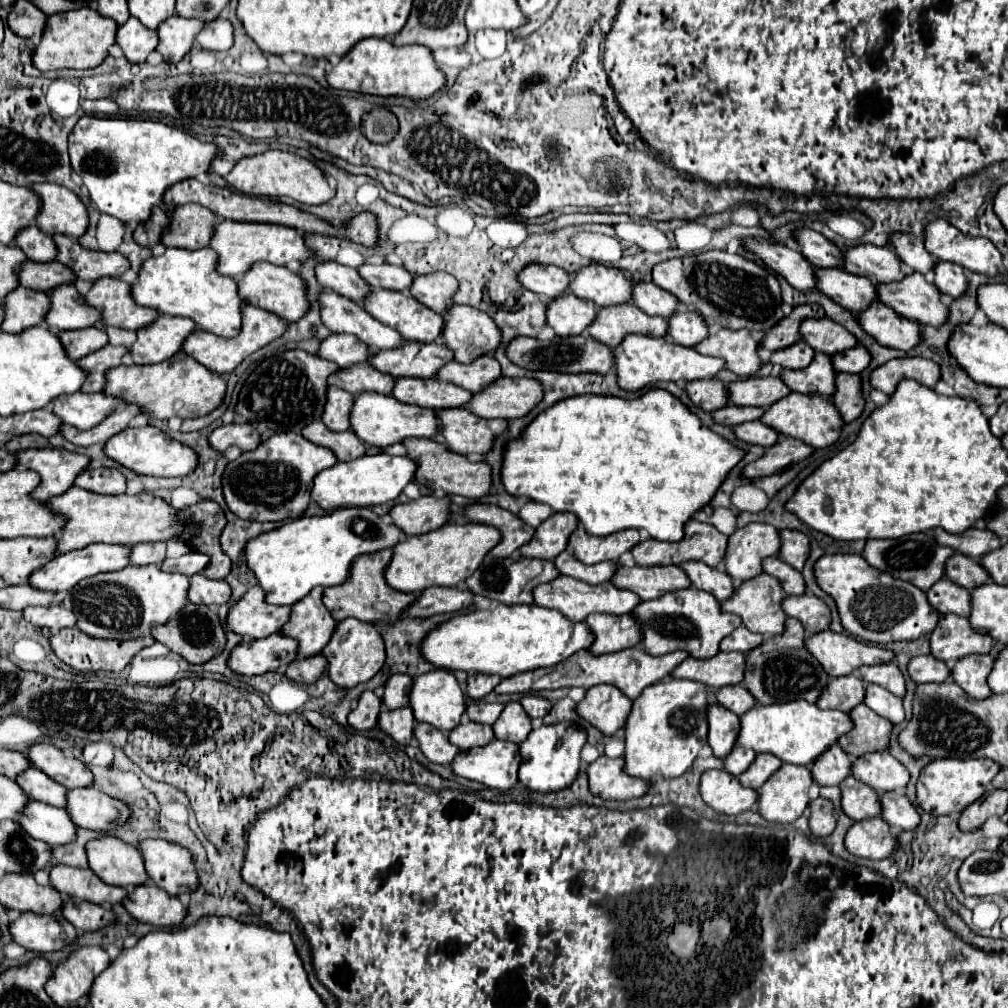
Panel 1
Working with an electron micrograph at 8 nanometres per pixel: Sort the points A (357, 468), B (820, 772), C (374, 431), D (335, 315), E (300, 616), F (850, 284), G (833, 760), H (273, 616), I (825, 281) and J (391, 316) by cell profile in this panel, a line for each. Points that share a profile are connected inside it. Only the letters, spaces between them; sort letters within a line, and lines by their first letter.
A
B G
C
D
E
F I
H
J

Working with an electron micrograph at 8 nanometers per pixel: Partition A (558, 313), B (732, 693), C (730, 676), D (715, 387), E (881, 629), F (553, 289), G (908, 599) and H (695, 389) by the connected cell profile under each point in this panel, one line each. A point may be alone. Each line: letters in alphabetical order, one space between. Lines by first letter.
A
B
C
D H
E G
F

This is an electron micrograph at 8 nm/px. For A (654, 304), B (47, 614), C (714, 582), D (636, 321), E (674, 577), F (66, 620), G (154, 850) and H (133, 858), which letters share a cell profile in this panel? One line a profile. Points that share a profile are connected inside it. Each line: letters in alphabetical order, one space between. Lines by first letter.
A
B F
C
D
E
G
H

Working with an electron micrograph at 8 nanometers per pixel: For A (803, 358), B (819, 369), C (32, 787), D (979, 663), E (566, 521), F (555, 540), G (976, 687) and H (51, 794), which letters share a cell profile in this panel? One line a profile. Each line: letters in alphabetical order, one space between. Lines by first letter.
A
B
C H
D G
E F

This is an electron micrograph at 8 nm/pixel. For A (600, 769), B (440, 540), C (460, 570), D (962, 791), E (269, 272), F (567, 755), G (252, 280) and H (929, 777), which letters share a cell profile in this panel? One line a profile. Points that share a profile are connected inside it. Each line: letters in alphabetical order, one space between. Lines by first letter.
A
B C
D H
E G
F

